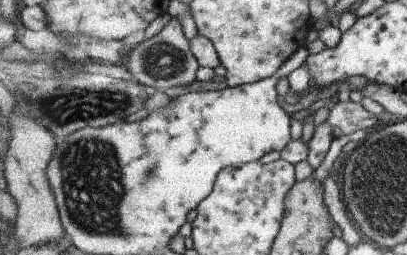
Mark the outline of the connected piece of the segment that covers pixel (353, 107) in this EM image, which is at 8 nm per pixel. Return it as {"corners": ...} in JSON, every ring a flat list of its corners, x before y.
{"corners":[[355,101,337,102,327,119,332,126,332,136,337,138,345,133,359,132,361,129,375,129,379,126,379,117,369,113,364,105]]}

